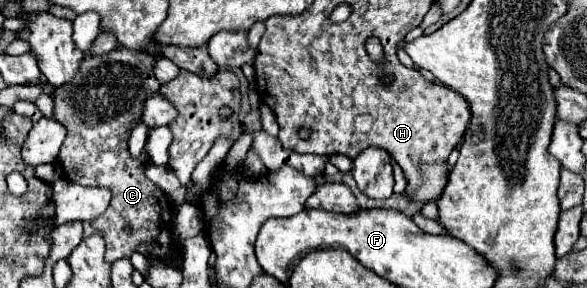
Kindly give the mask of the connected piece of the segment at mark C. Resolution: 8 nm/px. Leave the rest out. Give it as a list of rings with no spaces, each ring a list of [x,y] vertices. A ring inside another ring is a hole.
[[[116,48],[102,56],[84,56],[80,62],[80,72],[66,84],[58,86],[52,92],[54,98],[54,120],[60,122],[66,128],[66,140],[58,154],[58,166],[62,168],[66,180],[78,182],[80,186],[104,186],[112,192],[112,200],[106,212],[102,212],[94,222],[90,222],[106,240],[106,262],[112,264],[118,258],[130,258],[134,252],[140,252],[144,258],[158,258],[166,262],[168,266],[180,268],[182,266],[182,250],[178,242],[174,242],[172,234],[172,218],[170,218],[170,200],[166,200],[166,194],[146,178],[146,166],[150,162],[150,156],[146,150],[138,158],[132,158],[128,152],[128,132],[136,128],[136,124],[142,120],[144,102],[158,92],[160,84],[152,72],[154,58],[142,50],[126,50]]]

